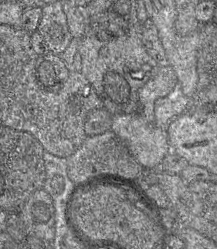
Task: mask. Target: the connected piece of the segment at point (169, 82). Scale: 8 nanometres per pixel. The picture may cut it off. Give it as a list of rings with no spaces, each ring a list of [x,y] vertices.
[[[170,66],[160,67],[138,91],[137,112],[149,123],[155,122],[155,101],[168,95],[177,85],[177,75]]]

